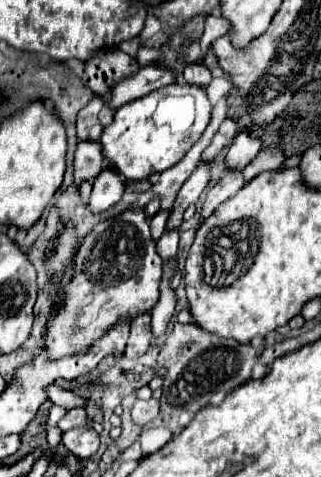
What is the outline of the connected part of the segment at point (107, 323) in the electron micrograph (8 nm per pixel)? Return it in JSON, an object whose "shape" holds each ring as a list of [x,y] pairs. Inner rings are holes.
{"shape":[[[129,209],[117,219],[97,223],[95,229],[79,245],[79,251],[75,255],[75,275],[69,277],[67,283],[63,283],[63,301],[59,307],[55,307],[51,319],[47,321],[43,333],[43,347],[47,351],[47,357],[55,361],[67,355],[77,355],[79,351],[87,351],[87,347],[107,335],[107,331],[111,331],[115,323],[123,319],[133,319],[135,315],[151,313],[151,307],[155,307],[155,299],[159,299],[159,279],[163,275],[161,267],[163,261],[155,251],[147,217],[141,209]]]}

